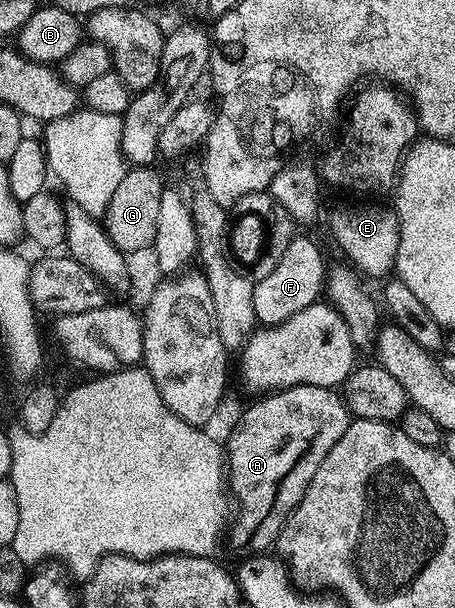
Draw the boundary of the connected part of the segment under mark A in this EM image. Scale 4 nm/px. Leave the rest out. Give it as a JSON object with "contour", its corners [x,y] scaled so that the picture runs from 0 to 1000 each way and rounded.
{"contour":[[[657,632],[565,658],[571,660],[549,666],[512,701],[501,730],[497,724],[497,796],[516,829],[514,849],[519,842],[519,857],[505,862],[510,895],[519,901],[554,900],[556,910],[571,911],[604,896],[626,859],[642,849],[655,826],[664,826],[690,780],[699,780],[699,766],[708,766],[716,747],[725,747],[743,720],[752,720],[763,707],[769,679],[745,643],[708,635]]]}

